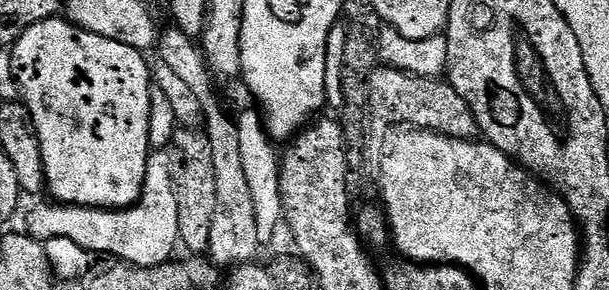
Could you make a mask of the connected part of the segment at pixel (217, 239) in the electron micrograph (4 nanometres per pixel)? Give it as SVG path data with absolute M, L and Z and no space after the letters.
M175 25L169 27L169 31L165 35L163 32L158 39L159 58L170 65L176 76L198 97L204 114L202 127L210 141L210 153L214 153L214 185L218 187L218 199L214 205L214 221L210 225L206 255L217 268L235 269L243 263L253 262L257 258L256 250L261 250L262 247L258 241L258 221L254 221L254 197L250 194L250 185L246 182L246 173L242 169L236 119L228 116L228 111L216 92L217 80L209 71L208 62L204 60L204 52L197 40Z

